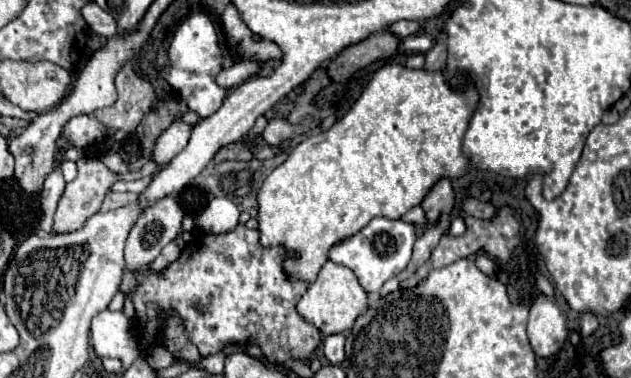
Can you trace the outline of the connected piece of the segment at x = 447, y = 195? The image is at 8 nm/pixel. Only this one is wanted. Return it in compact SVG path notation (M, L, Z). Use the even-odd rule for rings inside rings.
M440 179L432 191L426 195L426 199L422 201L422 209L426 213L426 221L428 225L434 225L438 223L438 219L444 215L444 213L452 213L456 205L456 199L454 199L454 189L452 189L452 183L450 179Z

